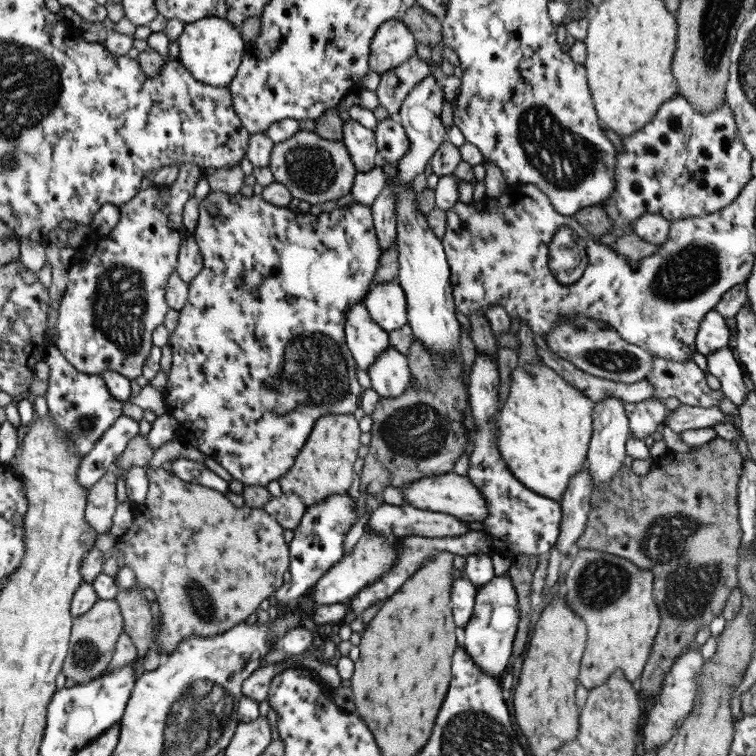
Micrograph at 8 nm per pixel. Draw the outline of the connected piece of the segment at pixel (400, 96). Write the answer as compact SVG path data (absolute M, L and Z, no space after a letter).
M417 54L401 66L398 66L394 71L384 72L384 74L381 75L381 80L376 91L379 105L388 110L391 118L397 118L397 112L400 110L407 94L414 88L414 85L418 84L418 81L428 77L430 74L432 74L432 72L430 71L428 63L420 60Z

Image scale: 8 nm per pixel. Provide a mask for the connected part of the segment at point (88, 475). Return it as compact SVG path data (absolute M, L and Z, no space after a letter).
M120 416L98 440L94 449L80 461L77 471L78 485L89 491L106 472L113 469L112 465L126 449L128 442L139 435L139 422L128 416Z

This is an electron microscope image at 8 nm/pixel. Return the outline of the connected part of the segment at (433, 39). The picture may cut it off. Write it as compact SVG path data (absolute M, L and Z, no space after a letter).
M418 2L408 8L400 19L410 29L418 43L432 47L442 42L441 21L434 14L420 8Z

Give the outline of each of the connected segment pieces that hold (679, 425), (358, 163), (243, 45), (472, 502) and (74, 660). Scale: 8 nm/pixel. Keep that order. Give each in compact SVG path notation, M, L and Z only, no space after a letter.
M719 406L713 408L679 407L668 414L662 423L677 434L683 430L697 430L698 428L713 428L717 424L733 424L733 418L725 414Z
M354 119L342 122L342 140L357 172L368 172L378 164L375 131Z
M206 17L196 22L188 23L177 40L180 47L180 55L176 60L192 73L196 80L210 86L227 87L234 80L234 76L240 68L242 58L250 50L250 45L242 39L242 33L240 33L238 26L225 18L218 17Z
M446 473L442 475L434 475L430 478L420 478L417 482L408 483L402 489L405 504L420 508L420 510L430 510L432 512L442 512L450 514L464 520L464 522L483 522L488 517L488 504L486 498L482 494L482 490L478 490L478 486L474 486L466 476L459 476L455 473Z
M99 598L88 612L82 616L73 617L69 649L62 666L65 677L76 681L76 685L99 677L100 673L110 665L116 643L123 632L123 626L120 605L115 599Z

